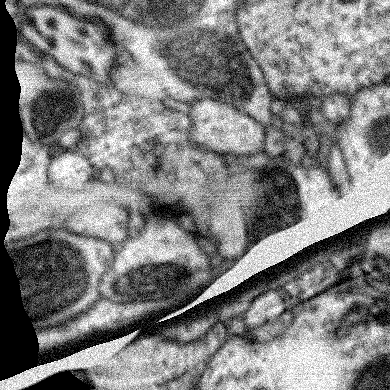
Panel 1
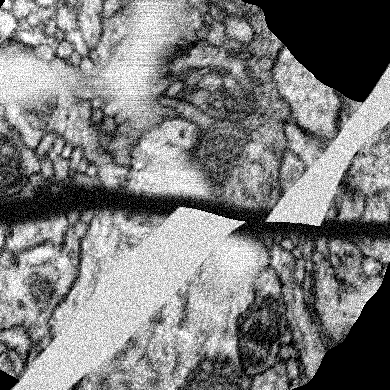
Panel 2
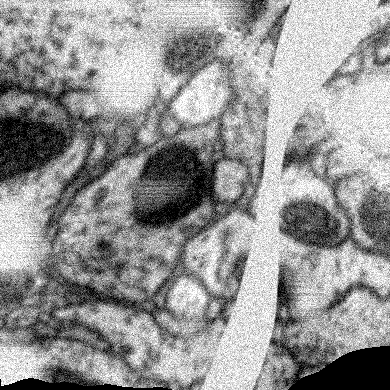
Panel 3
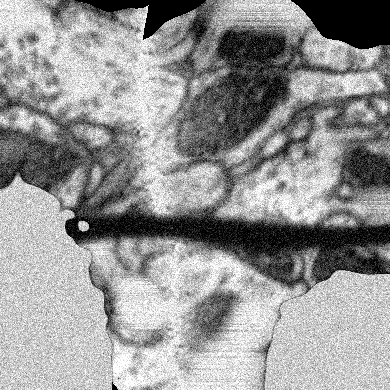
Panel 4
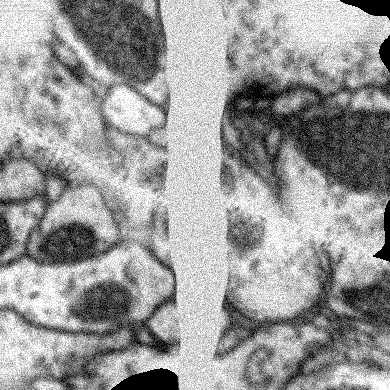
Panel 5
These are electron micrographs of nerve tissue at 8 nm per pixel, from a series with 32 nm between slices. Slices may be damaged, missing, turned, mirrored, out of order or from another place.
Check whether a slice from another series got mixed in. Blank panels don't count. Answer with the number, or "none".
2

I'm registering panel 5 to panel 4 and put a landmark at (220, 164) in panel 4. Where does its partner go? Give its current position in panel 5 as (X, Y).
(109, 82)

